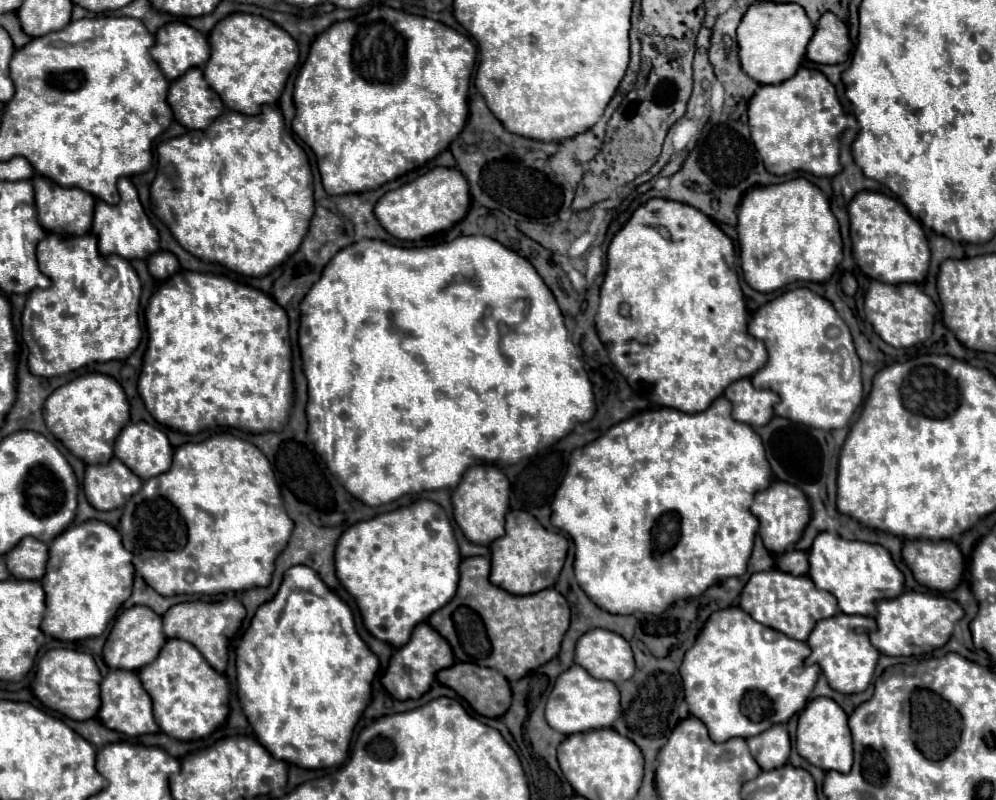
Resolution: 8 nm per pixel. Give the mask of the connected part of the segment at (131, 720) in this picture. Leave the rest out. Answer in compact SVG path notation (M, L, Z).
M112 670L102 680L100 686L102 686L102 708L98 712L98 720L106 728L126 736L142 736L142 734L158 732L158 726L152 718L152 700L148 698L148 692L142 688L142 682L136 672Z

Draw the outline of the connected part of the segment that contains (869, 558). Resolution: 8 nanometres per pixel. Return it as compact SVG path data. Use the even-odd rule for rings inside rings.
M822 532L816 536L808 550L810 572L808 576L816 588L836 596L838 608L844 614L876 616L876 602L896 598L904 590L904 574L894 566L888 550L878 544L866 544L856 540L844 540L838 534Z

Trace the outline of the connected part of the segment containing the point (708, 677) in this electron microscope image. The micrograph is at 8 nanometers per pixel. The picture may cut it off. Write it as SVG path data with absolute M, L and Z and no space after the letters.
M734 606L728 610L718 610L710 616L706 626L698 634L696 644L686 652L680 666L684 698L688 702L690 714L706 724L710 738L718 744L730 738L752 738L774 724L786 724L796 712L806 706L820 674L818 666L804 666L808 656L810 648L806 642L792 640L768 626L764 634L764 626L744 610Z

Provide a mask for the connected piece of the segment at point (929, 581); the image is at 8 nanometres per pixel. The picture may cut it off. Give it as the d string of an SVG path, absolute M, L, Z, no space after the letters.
M906 540L902 558L916 582L930 590L950 592L960 584L964 558L952 540Z

